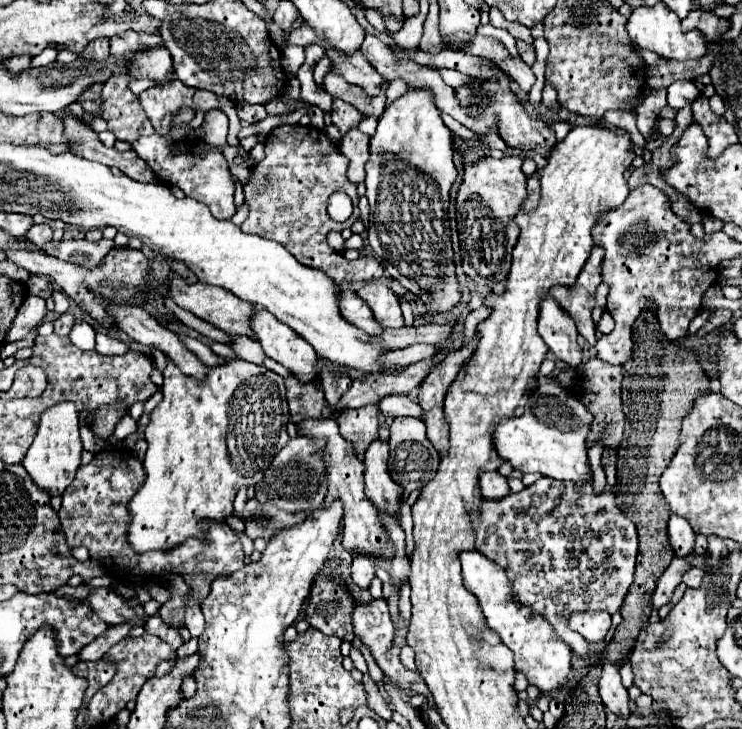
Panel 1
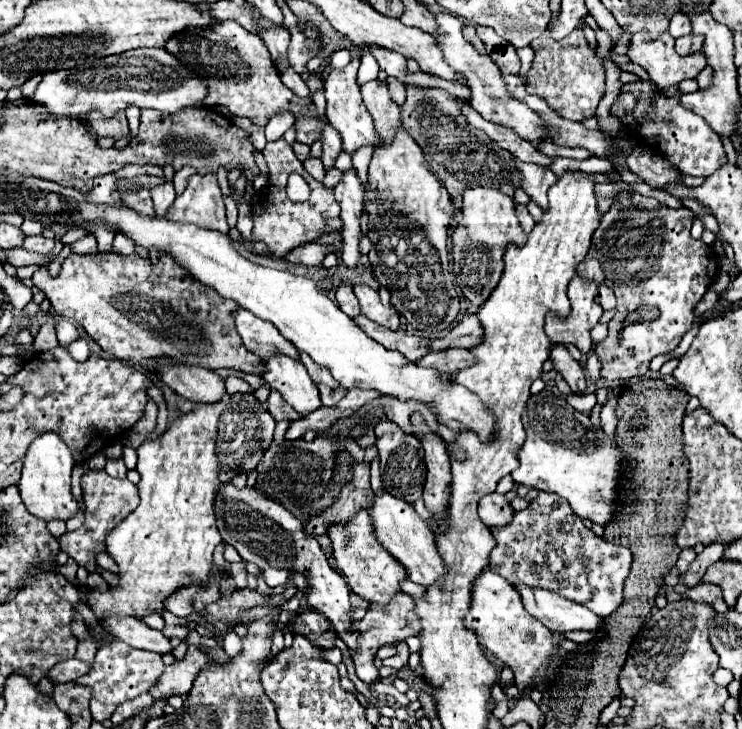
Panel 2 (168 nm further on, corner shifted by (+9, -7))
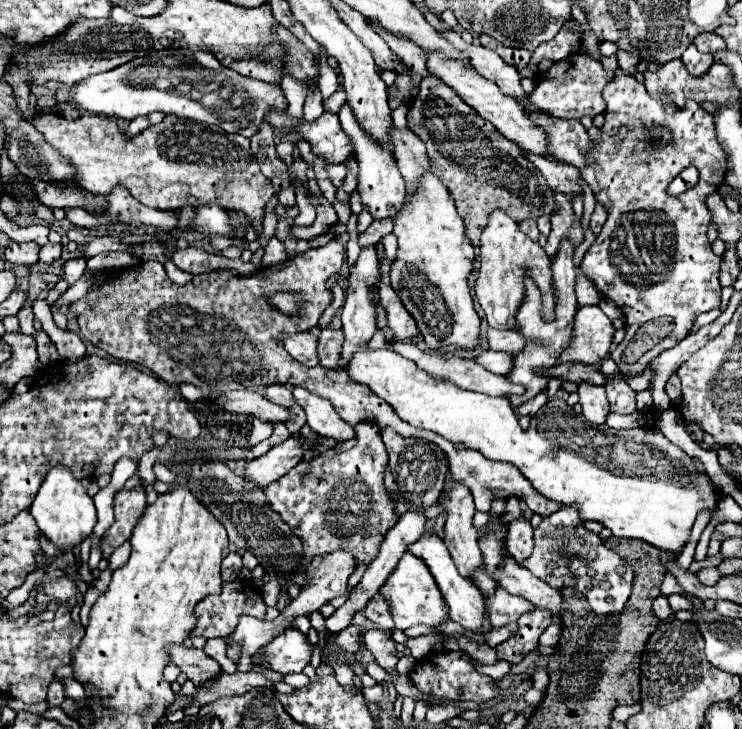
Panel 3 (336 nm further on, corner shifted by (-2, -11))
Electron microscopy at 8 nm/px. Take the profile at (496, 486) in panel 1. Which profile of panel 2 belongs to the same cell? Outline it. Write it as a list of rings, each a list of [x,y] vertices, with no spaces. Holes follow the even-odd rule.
[[[497,492],[487,494],[479,502],[479,518],[489,526],[489,528],[503,528],[513,520],[513,508],[511,504]]]

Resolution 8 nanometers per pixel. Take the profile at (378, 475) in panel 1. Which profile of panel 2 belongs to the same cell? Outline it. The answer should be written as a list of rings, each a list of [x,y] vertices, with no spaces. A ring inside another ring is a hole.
[[[383,492],[381,496],[375,498],[373,506],[367,512],[373,518],[377,540],[407,568],[409,580],[429,588],[437,584],[441,576],[445,576],[445,564],[441,564],[441,556],[437,556],[437,546],[433,544],[433,532],[429,532],[429,524],[419,518],[419,514],[413,510],[411,504]]]

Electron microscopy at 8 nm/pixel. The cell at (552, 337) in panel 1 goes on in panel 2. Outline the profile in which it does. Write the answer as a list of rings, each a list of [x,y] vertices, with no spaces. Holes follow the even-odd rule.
[[[551,346],[551,360],[555,370],[565,378],[565,382],[571,386],[575,394],[587,394],[587,380],[583,368],[579,366],[579,362],[571,358],[565,346]]]

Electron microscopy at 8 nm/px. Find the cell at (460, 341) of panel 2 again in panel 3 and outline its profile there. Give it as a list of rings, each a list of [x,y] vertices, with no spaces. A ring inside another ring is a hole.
[[[488,328],[486,332],[486,342],[490,350],[500,350],[500,352],[516,352],[516,348],[520,348],[520,344],[524,344],[524,340],[520,340],[520,336],[516,336],[516,332],[512,330],[498,330],[498,328]]]

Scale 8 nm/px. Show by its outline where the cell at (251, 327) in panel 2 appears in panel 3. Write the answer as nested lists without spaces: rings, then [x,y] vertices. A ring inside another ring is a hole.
[[[296,332],[296,334],[284,334],[282,344],[286,352],[298,360],[304,366],[318,366],[318,356],[316,356],[316,344],[318,336],[314,332]]]

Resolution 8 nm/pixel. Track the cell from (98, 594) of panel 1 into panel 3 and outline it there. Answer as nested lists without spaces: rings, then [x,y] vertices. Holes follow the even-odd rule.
[[[168,644],[170,662],[176,664],[194,684],[204,684],[204,680],[214,680],[222,670],[220,664],[206,656],[202,650],[188,648],[184,644]]]

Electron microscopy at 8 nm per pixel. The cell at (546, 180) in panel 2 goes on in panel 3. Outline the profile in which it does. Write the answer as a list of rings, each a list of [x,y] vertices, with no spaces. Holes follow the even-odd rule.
[[[554,192],[554,202],[556,202],[556,208],[550,214],[552,230],[548,236],[548,244],[544,248],[550,258],[552,258],[552,252],[556,252],[556,248],[560,244],[560,236],[572,236],[576,240],[576,244],[582,242],[582,224],[572,210],[570,198],[562,192]]]

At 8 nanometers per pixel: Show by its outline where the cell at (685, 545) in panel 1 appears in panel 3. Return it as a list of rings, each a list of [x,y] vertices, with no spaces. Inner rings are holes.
[[[710,566],[710,568],[702,568],[702,570],[698,570],[698,580],[702,582],[702,584],[716,584],[716,580],[720,578],[720,572],[718,572],[718,568],[716,566]]]

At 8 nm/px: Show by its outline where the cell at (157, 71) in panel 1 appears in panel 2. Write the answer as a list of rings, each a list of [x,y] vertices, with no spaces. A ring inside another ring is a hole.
[[[137,48],[95,60],[91,66],[49,72],[43,76],[31,100],[59,116],[83,116],[91,110],[99,110],[103,116],[115,116],[129,106],[141,110],[155,108],[167,114],[179,112],[181,108],[207,108],[205,96],[207,82],[189,72],[165,48]]]

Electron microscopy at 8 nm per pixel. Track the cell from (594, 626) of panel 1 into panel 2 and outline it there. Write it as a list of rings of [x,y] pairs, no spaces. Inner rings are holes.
[[[515,586],[515,590],[523,598],[525,610],[535,616],[541,624],[545,624],[551,632],[567,632],[567,630],[587,630],[595,632],[601,624],[601,618],[587,610],[581,604],[575,604],[561,596],[559,592],[531,586]]]

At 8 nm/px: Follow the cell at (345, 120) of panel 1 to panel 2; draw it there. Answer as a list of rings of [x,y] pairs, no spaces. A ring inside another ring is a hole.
[[[327,124],[325,126],[325,134],[323,134],[323,158],[321,158],[325,170],[331,170],[335,166],[335,160],[337,160],[337,156],[341,152],[343,152],[341,138],[337,136],[337,130]]]

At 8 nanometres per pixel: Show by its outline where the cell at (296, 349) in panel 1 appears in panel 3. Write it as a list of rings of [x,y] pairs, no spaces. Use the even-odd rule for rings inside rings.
[[[300,386],[292,388],[292,396],[304,408],[304,412],[308,416],[308,426],[316,434],[326,436],[326,438],[334,438],[338,442],[354,438],[354,428],[350,424],[346,424],[344,420],[340,420],[334,406],[326,398],[312,394]]]

